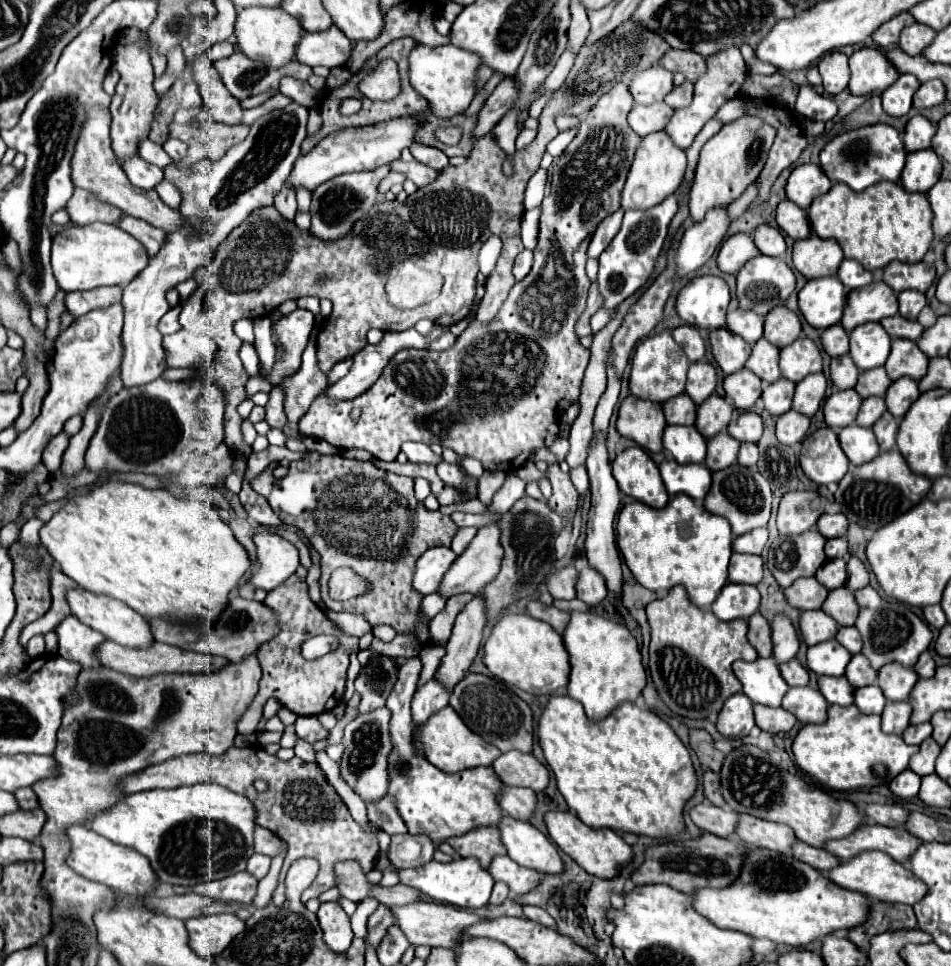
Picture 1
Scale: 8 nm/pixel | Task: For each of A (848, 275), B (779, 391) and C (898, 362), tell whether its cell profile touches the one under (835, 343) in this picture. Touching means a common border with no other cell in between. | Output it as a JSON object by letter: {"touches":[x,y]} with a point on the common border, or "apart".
{"A":"apart","B":"apart","C":"apart"}

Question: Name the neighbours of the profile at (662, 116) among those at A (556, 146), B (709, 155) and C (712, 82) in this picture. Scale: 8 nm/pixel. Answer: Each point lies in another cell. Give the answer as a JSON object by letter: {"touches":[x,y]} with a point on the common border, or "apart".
{"A":"apart","B":"apart","C":{"touches":[669,119]}}

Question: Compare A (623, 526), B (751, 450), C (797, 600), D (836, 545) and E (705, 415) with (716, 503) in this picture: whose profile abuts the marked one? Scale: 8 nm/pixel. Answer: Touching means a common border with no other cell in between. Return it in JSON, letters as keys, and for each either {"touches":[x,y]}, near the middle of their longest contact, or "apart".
{"A":{"touches":[720,516]},"B":{"touches":[744,465]},"C":"apart","D":"apart","E":"apart"}

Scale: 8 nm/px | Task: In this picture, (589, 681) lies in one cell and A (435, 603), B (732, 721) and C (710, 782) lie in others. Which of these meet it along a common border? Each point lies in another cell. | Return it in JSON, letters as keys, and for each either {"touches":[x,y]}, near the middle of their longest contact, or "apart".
{"A":"apart","B":"apart","C":"apart"}

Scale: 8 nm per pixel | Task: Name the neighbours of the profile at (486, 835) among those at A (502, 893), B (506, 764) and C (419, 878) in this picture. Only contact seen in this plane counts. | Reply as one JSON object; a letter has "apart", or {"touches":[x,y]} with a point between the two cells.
{"A":"apart","B":"apart","C":{"touches":[474,857]}}

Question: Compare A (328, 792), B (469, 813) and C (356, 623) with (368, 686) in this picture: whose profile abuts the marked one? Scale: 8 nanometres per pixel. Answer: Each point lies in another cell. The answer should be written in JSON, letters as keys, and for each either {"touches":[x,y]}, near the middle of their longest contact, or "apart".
{"A":"apart","B":{"touches":[394,685]},"C":"apart"}

